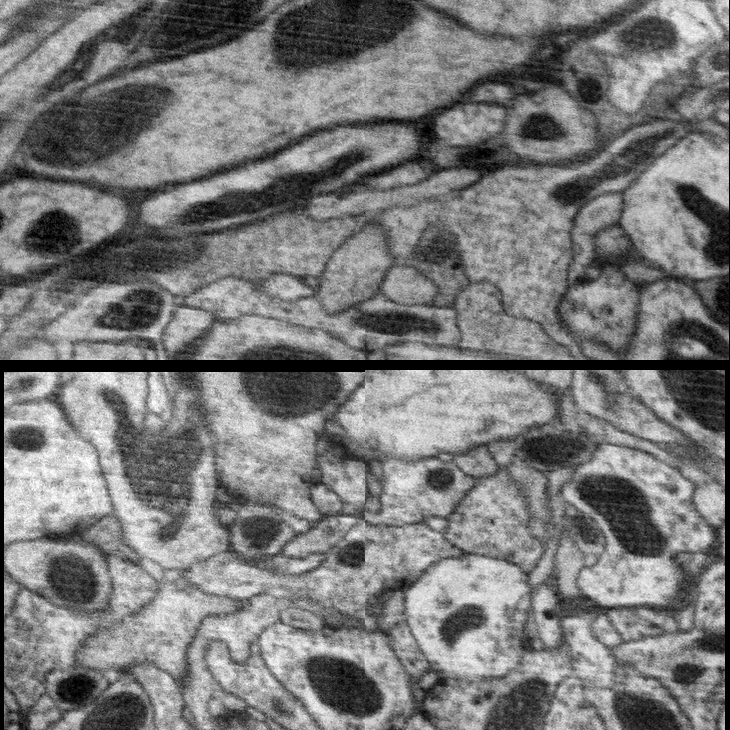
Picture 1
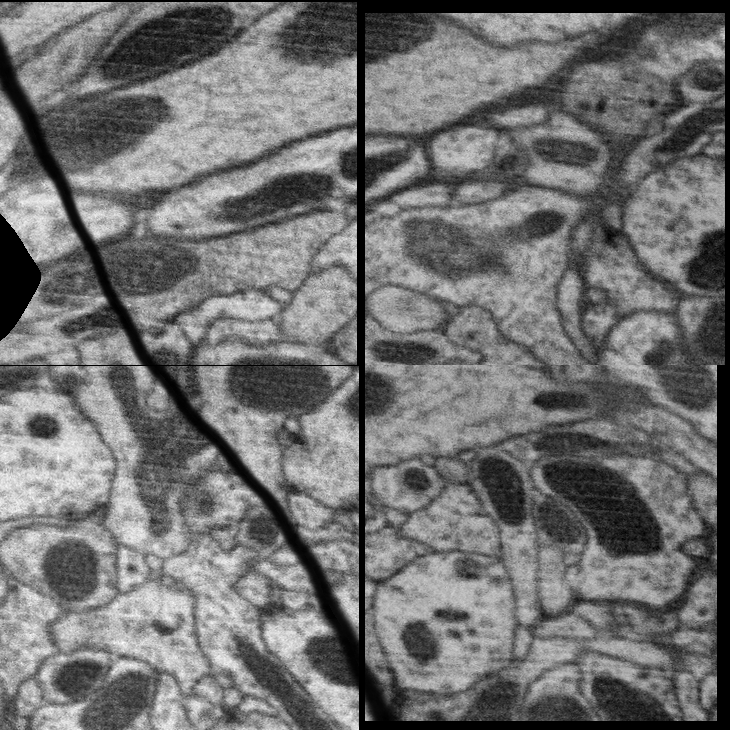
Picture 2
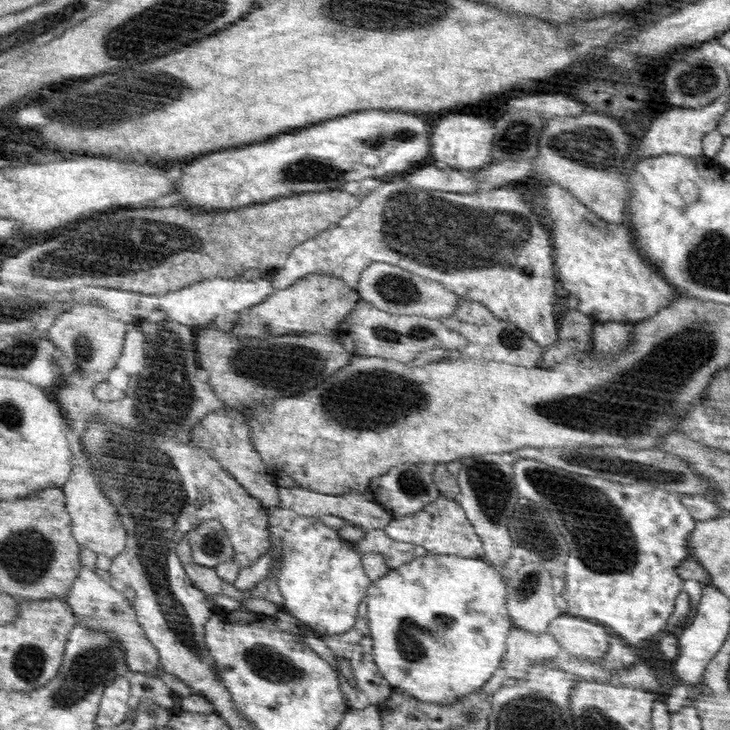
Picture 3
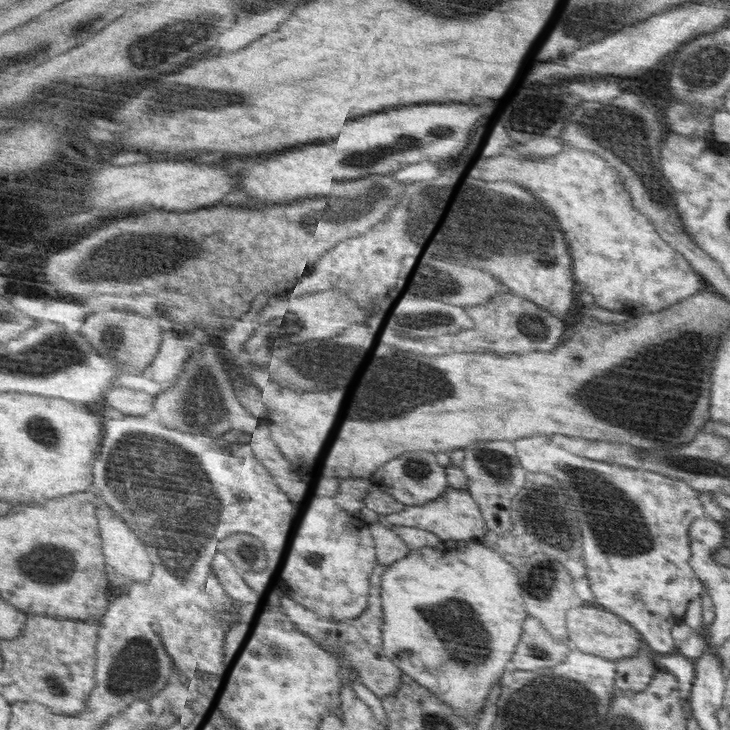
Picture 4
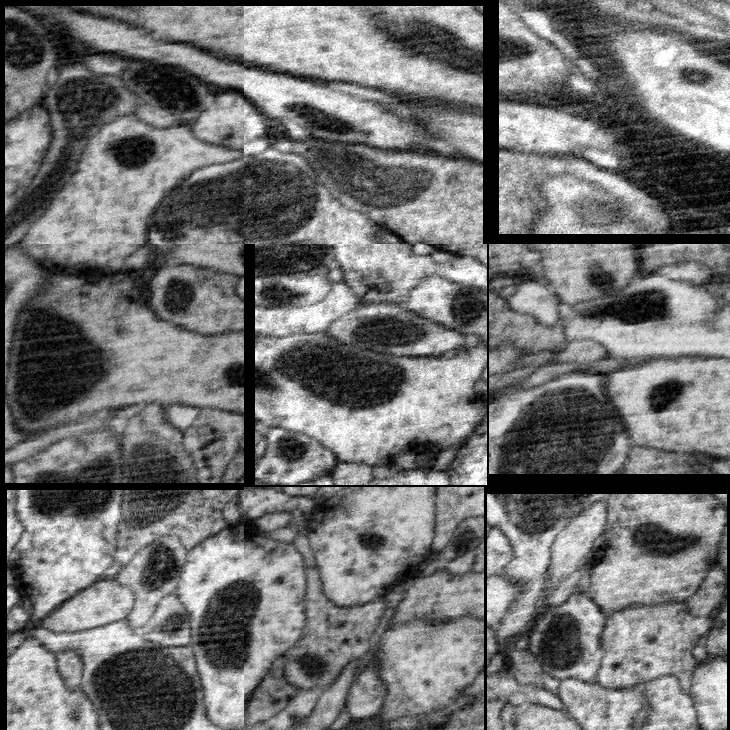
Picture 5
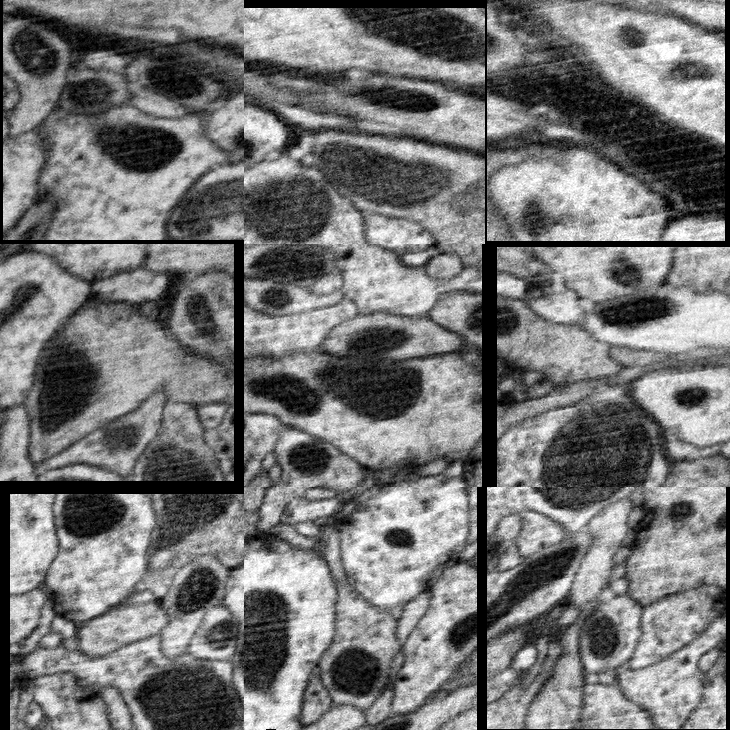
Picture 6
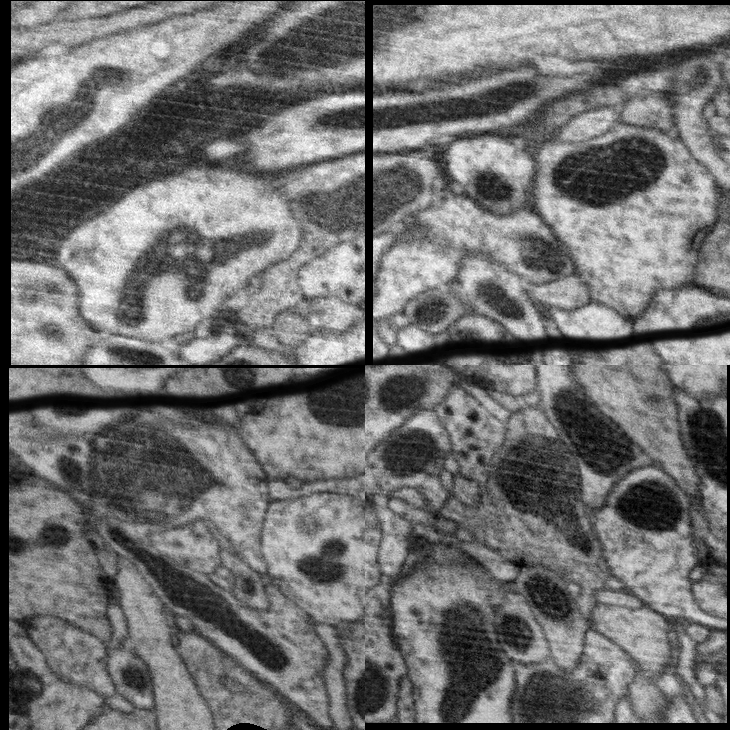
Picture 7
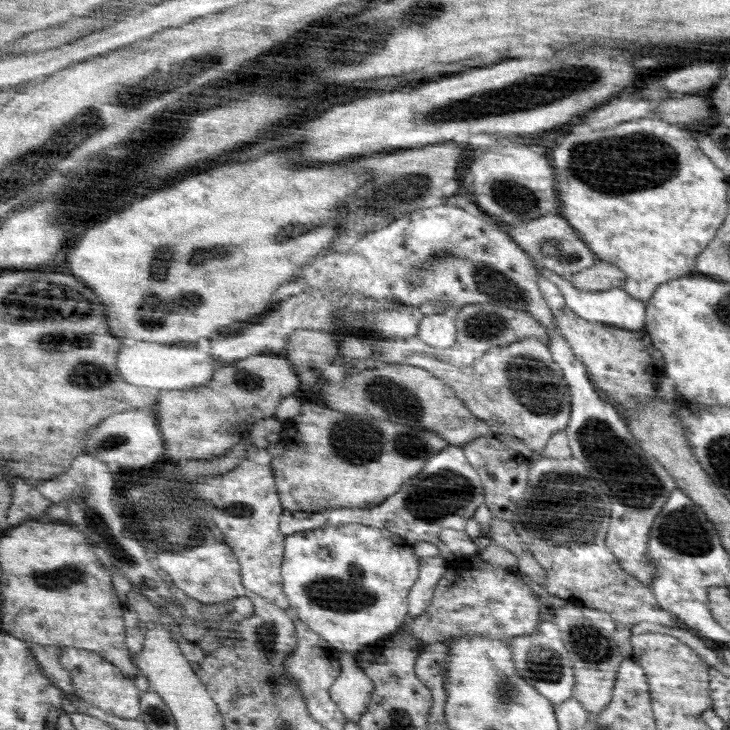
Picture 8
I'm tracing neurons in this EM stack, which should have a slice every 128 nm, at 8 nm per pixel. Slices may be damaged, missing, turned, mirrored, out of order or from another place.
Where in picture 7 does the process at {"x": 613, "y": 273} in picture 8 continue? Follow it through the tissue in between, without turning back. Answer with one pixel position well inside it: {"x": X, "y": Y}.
{"x": 571, "y": 293}

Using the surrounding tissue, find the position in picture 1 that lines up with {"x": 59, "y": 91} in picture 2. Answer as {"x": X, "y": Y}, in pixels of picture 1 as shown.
{"x": 87, "y": 72}

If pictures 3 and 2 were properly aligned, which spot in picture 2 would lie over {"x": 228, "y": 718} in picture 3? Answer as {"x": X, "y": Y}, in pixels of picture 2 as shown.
{"x": 287, "y": 719}

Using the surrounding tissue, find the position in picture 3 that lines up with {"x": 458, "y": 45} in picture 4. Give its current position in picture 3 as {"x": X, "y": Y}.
{"x": 422, "y": 49}

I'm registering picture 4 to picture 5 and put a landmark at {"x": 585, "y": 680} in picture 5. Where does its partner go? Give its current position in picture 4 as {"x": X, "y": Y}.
{"x": 115, "y": 707}

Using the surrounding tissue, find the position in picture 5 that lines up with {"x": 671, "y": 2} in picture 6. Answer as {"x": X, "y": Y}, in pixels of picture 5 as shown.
{"x": 673, "y": 8}

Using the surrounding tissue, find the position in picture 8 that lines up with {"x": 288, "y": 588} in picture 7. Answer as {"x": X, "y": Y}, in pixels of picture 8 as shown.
{"x": 308, "y": 614}

